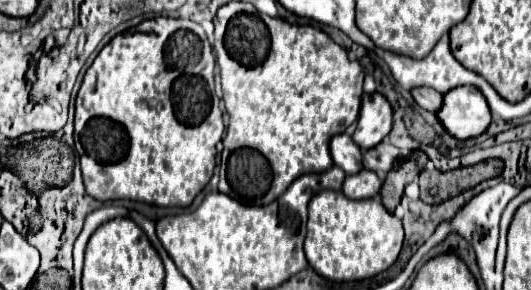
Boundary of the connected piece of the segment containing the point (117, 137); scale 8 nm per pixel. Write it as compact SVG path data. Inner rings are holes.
M152 18L144 20L128 32L116 34L96 56L92 66L86 70L82 86L76 96L76 118L74 118L74 144L76 144L76 154L80 158L82 166L82 176L84 176L84 186L86 192L100 200L138 200L146 202L152 206L188 206L196 198L198 192L208 184L208 180L214 174L216 166L216 144L222 138L224 124L222 124L222 110L220 108L221 98L214 90L214 56L210 42L204 34L204 28L192 20L180 20L180 18Z

